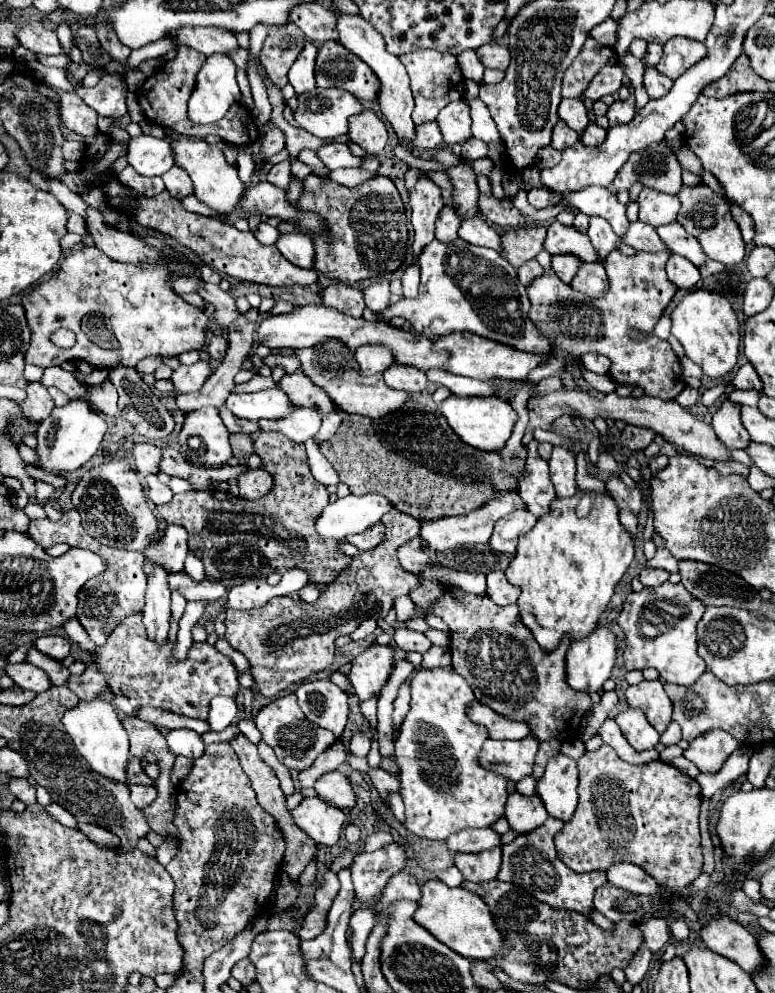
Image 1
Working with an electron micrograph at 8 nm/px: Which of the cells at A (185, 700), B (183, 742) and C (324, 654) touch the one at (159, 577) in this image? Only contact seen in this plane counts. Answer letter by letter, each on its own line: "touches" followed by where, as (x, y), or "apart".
A: touches (146, 631)
B: apart
C: apart

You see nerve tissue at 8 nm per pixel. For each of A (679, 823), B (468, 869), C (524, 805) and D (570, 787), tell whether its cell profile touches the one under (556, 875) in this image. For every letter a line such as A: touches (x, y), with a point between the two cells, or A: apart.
A: touches (564, 862)
B: touches (501, 862)
C: touches (535, 828)
D: touches (557, 818)

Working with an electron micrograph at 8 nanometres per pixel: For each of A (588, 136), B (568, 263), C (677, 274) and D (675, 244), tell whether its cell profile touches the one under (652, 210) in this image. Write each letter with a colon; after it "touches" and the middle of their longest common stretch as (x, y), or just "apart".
A: apart
B: apart
C: apart
D: touches (666, 223)

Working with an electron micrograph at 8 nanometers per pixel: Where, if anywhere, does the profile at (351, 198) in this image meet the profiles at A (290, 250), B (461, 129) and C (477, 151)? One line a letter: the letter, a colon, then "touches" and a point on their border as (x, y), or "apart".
A: touches (314, 251)
B: apart
C: apart

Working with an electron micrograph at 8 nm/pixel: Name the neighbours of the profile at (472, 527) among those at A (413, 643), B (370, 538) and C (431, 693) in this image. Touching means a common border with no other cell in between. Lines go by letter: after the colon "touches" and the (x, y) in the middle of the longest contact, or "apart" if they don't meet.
A: apart
B: apart
C: apart

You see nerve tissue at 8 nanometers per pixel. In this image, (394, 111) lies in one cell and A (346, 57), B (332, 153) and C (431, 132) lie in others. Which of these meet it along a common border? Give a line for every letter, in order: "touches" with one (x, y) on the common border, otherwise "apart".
A: touches (366, 64)
B: apart
C: touches (414, 137)

